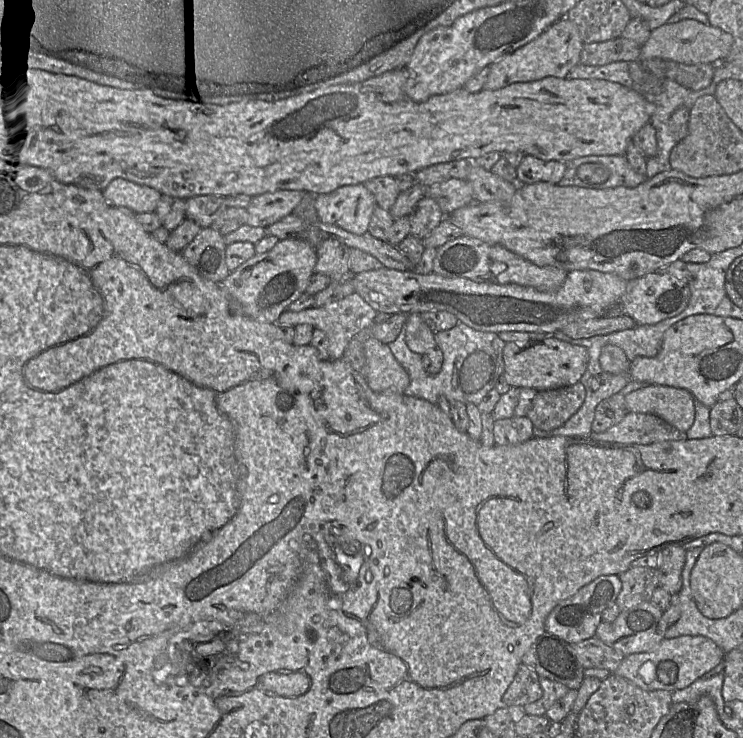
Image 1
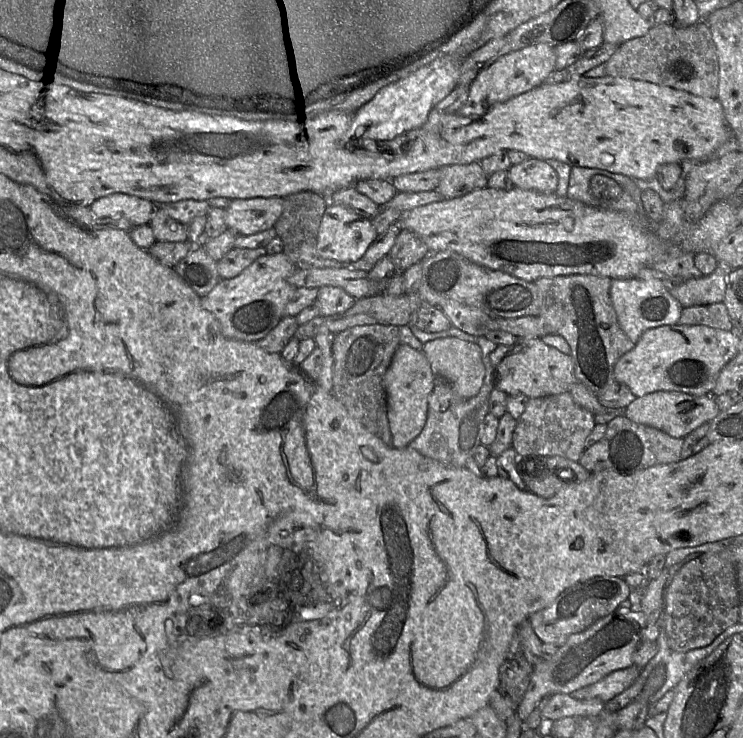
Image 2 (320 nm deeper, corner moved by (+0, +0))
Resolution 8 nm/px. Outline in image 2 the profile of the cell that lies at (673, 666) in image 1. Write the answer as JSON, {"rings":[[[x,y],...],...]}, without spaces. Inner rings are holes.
{"rings":[[[634,664],[620,670],[613,671],[601,680],[588,686],[589,698],[600,699],[607,703],[615,696],[629,688],[639,677],[641,669]]]}

